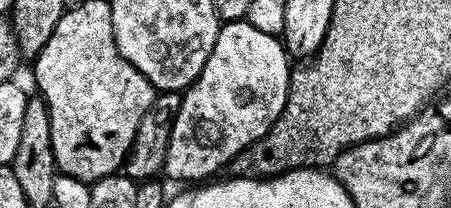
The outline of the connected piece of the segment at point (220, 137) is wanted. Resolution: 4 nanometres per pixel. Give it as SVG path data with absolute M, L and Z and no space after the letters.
M248 20L226 21L221 24L218 39L206 67L198 75L194 84L183 90L180 110L174 119L174 131L166 151L164 173L176 181L200 183L211 178L216 168L227 166L250 143L262 139L270 127L282 115L288 102L288 75L290 72L290 54L284 42L277 34L258 31Z

